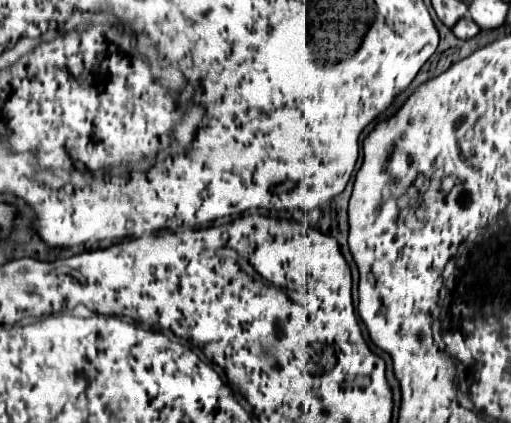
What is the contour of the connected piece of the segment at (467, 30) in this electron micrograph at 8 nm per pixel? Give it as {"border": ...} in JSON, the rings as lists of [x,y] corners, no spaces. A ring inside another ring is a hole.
{"border":[[[465,18],[465,20],[461,20],[461,22],[453,28],[453,32],[455,32],[457,38],[469,40],[469,38],[475,38],[475,36],[481,32],[481,28],[479,28],[471,18]]]}

